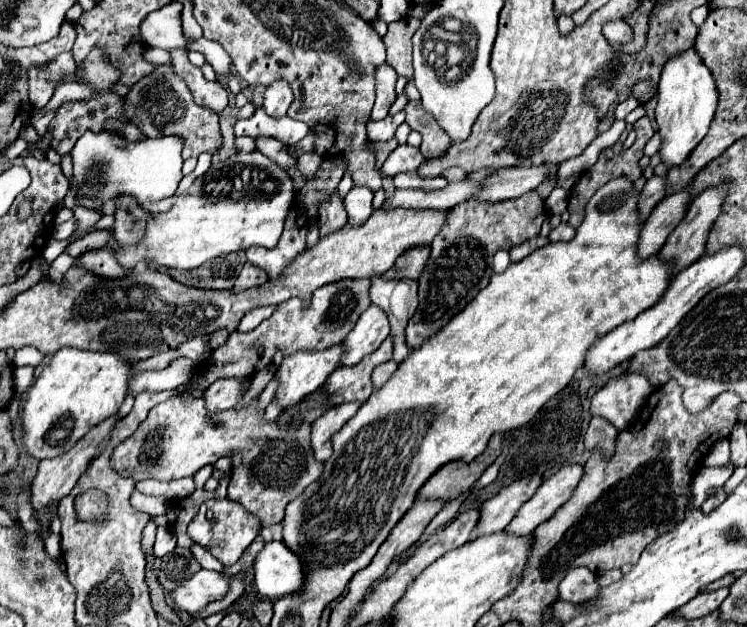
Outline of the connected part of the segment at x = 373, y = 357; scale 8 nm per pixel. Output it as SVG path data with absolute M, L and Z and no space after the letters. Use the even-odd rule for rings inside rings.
M389 335L379 349L363 357L357 365L339 367L325 381L331 403L341 405L347 401L365 401L371 395L371 373L377 365L393 359L393 337Z

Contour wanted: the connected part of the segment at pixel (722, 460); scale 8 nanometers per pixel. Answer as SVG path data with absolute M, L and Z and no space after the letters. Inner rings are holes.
M717 441L711 447L711 451L709 451L709 455L705 457L703 463L709 465L709 467L725 467L725 465L729 465L729 459L731 459L729 445L723 445L723 441Z

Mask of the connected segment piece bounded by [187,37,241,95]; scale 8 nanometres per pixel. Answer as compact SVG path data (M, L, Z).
M201 37L201 39L187 39L187 51L199 51L199 53L203 53L205 59L207 59L207 63L215 69L215 73L227 79L229 91L235 93L235 95L239 93L241 83L239 83L237 75L233 75L233 71L231 71L231 57L227 55L227 51L219 43L209 41L205 37Z

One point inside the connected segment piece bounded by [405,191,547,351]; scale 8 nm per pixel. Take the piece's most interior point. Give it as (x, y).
(461, 260)

